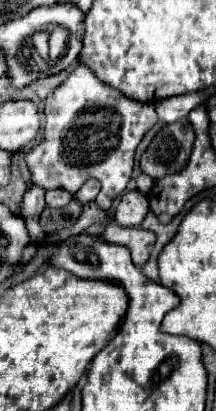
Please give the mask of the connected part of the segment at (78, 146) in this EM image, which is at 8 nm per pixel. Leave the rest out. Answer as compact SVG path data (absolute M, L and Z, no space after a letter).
M79 64L71 76L47 96L43 140L25 152L25 164L33 184L43 190L63 188L75 194L85 180L97 178L101 192L95 202L101 210L109 210L113 200L125 190L133 172L135 150L155 122L157 112L153 104L123 96L119 90L97 80L87 66Z

